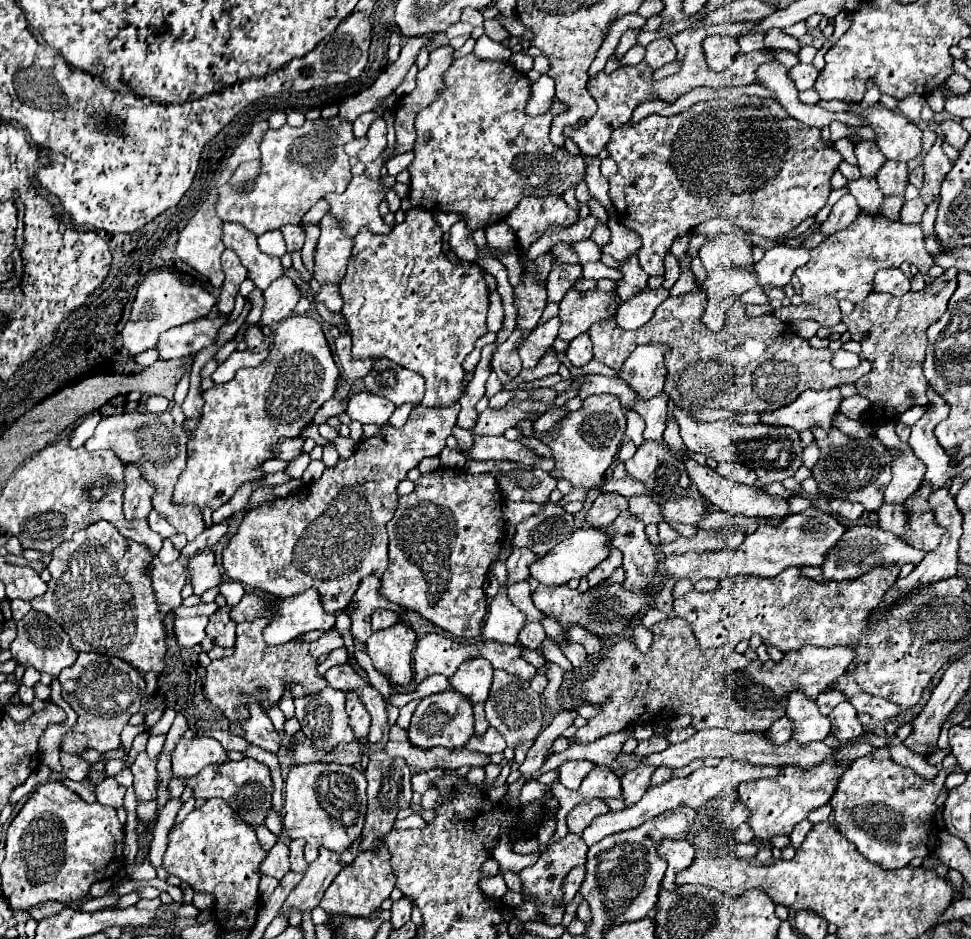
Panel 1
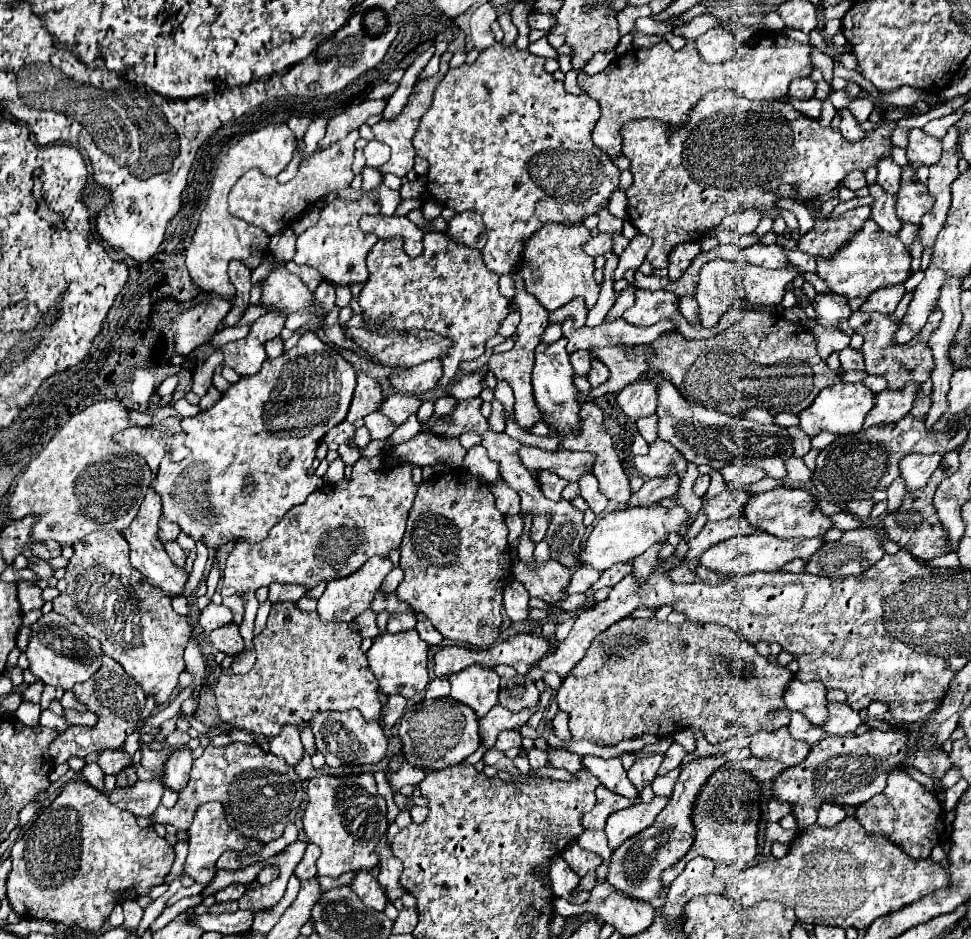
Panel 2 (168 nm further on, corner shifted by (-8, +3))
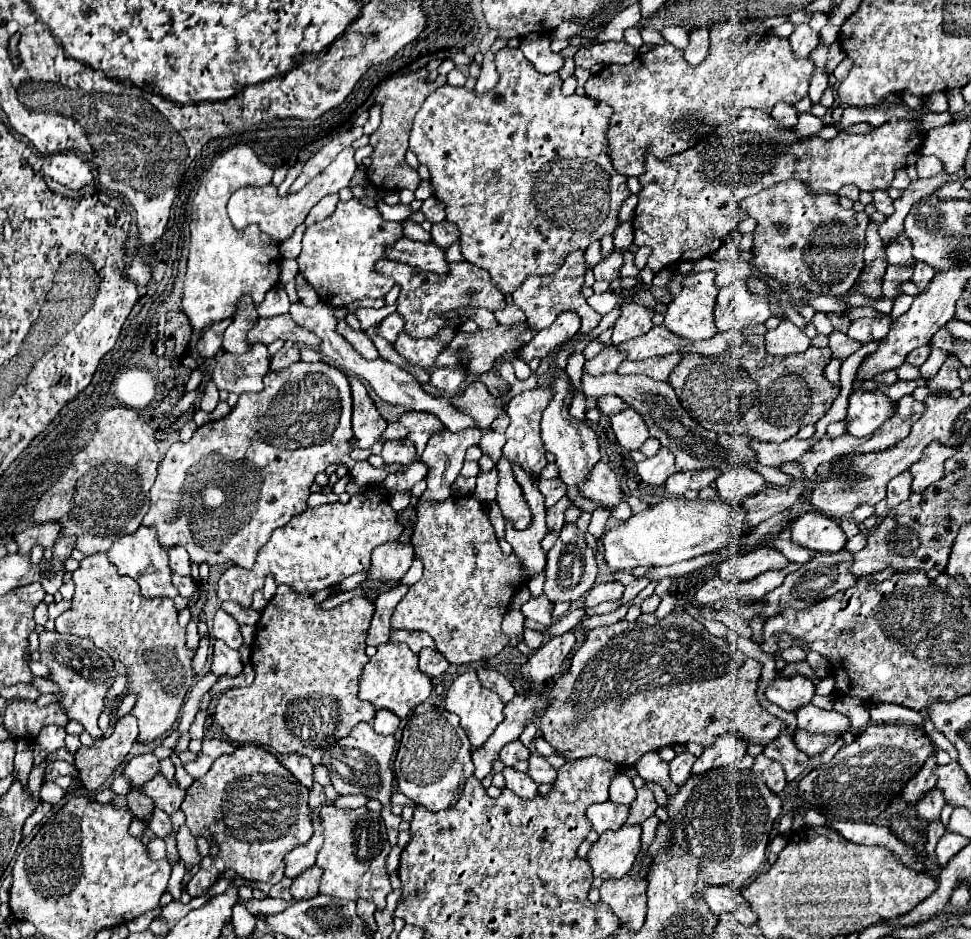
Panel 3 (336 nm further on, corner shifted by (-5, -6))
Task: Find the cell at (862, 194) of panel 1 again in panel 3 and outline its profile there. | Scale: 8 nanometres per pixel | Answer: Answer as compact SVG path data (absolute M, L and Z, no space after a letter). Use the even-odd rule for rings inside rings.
M905 233L887 243L887 263L891 265L911 265L915 263L911 255L911 243Z

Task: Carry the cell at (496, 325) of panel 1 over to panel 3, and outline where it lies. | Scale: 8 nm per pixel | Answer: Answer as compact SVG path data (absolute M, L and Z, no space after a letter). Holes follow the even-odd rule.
M477 309L477 311L463 311L465 317L477 321L481 325L481 329L495 329L497 327L497 319L491 311L487 309Z

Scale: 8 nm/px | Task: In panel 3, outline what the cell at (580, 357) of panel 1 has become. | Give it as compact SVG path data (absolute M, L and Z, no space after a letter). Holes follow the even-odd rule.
M601 395L601 397L597 399L597 407L599 407L605 415L613 415L613 413L619 413L621 409L625 409L627 405L625 405L623 399L617 397L617 395Z

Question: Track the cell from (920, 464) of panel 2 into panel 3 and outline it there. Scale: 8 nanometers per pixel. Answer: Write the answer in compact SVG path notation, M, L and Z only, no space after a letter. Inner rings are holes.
M931 443L925 447L923 457L909 467L909 473L913 475L911 491L913 493L923 493L931 483L941 479L943 475L943 461L949 459L955 453L953 447L941 445L941 443Z

